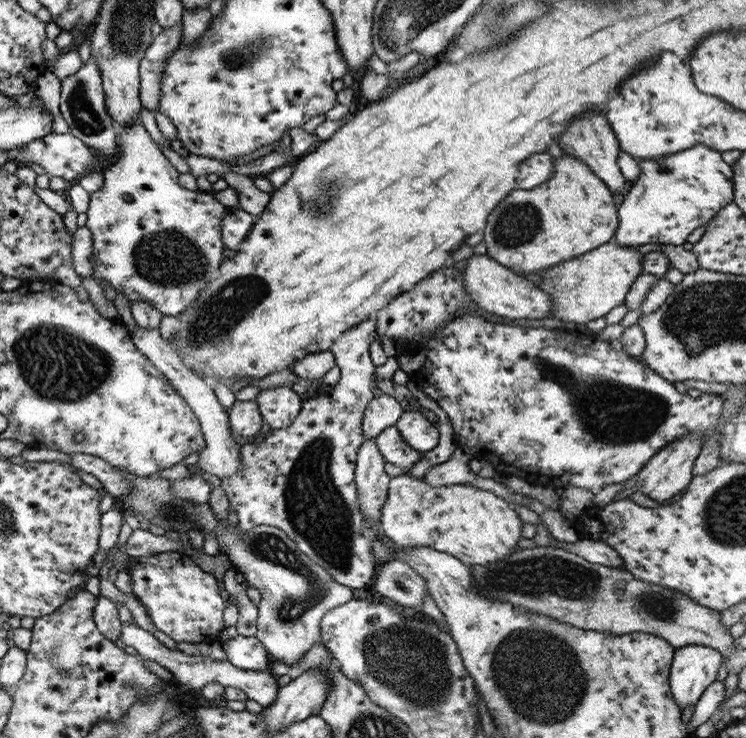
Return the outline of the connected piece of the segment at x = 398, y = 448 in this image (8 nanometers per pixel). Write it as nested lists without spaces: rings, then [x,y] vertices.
[[[389,426],[381,430],[382,432],[374,439],[374,444],[381,453],[383,460],[403,468],[403,470],[410,469],[419,458],[422,458],[422,453],[413,450],[409,447],[398,433],[395,426]]]

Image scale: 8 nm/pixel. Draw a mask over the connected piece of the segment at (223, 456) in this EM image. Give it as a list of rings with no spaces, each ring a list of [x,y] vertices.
[[[137,327],[131,333],[131,337],[135,348],[153,363],[153,366],[166,378],[168,384],[173,386],[176,393],[187,402],[187,406],[197,417],[205,444],[198,452],[197,468],[201,468],[203,472],[215,474],[217,478],[227,478],[227,476],[235,474],[237,470],[241,470],[240,446],[235,444],[231,438],[228,415],[215,398],[211,383],[181,361],[181,357],[161,338],[157,328],[145,330],[145,328]]]

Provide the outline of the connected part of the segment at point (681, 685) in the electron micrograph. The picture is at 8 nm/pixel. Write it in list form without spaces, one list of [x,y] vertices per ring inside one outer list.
[[[688,645],[675,649],[668,673],[668,686],[676,706],[682,711],[687,706],[694,706],[707,686],[716,680],[722,656],[710,647]]]

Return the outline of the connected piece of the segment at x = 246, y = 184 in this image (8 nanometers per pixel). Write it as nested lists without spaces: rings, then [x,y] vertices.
[[[225,172],[221,177],[231,187],[237,191],[239,209],[247,214],[257,216],[269,201],[269,194],[260,192],[252,184],[250,177],[241,176],[237,172]]]

